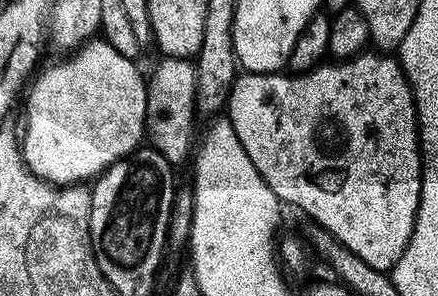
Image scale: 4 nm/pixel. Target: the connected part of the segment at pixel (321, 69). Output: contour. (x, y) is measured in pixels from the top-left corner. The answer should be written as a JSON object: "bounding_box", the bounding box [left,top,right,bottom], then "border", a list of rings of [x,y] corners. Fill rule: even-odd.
{"bounding_box":[226,50,422,272],"border":[[[364,50],[350,60],[339,62],[325,62],[316,65],[308,72],[299,74],[285,74],[279,72],[244,72],[237,75],[234,86],[228,95],[226,118],[234,126],[234,134],[238,134],[238,142],[242,142],[242,150],[250,154],[250,162],[254,162],[254,170],[262,174],[266,186],[274,190],[281,205],[293,204],[300,212],[308,215],[307,219],[313,224],[320,224],[346,250],[358,254],[362,262],[374,266],[374,270],[388,272],[402,258],[406,246],[412,237],[414,222],[420,205],[420,177],[422,175],[422,161],[420,158],[420,130],[416,126],[416,103],[412,97],[412,88],[404,77],[404,69],[395,55],[385,54],[379,50]]]}

